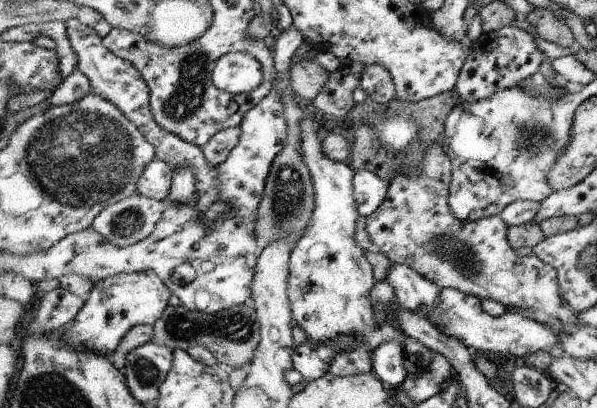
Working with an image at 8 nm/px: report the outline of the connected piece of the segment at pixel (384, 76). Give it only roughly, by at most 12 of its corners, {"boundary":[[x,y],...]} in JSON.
{"boundary":[[370,63],[360,85],[376,103],[395,98],[390,71]]}

